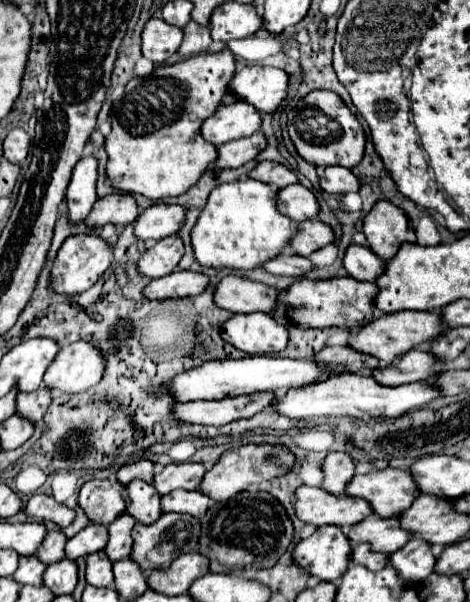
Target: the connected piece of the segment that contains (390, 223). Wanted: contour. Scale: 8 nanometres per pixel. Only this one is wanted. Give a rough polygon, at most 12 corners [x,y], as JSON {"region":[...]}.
{"region":[[387,201],[365,215],[369,249],[383,261],[415,241],[407,215]]}

